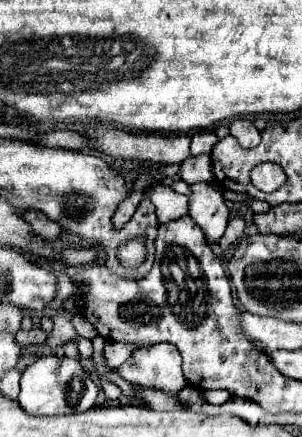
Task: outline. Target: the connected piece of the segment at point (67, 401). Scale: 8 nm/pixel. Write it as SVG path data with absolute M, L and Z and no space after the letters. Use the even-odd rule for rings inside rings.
M47 355L23 371L19 405L29 417L55 417L55 415L85 413L95 407L97 393L99 393L99 387L89 377L89 373L81 367L79 361ZM75 379L79 379L79 385ZM77 389L81 389L81 391L77 391Z

